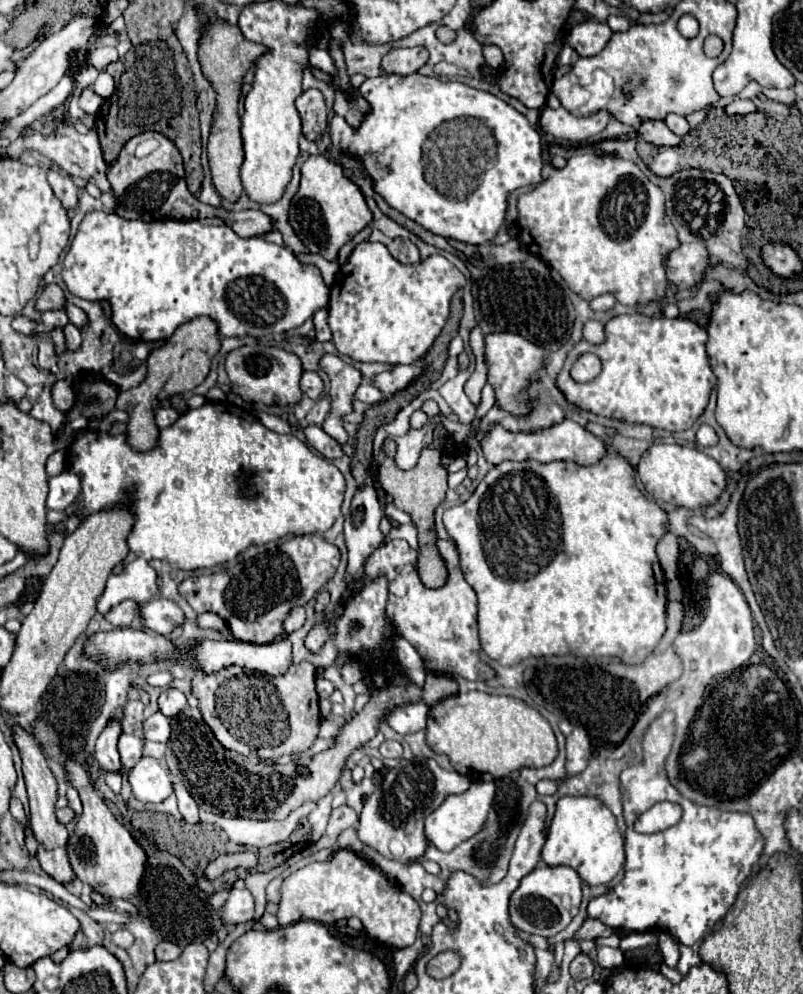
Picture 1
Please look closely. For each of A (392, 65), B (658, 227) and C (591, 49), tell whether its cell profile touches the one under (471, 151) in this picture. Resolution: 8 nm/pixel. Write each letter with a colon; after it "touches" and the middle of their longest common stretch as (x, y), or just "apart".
A: touches (401, 74)
B: touches (540, 178)
C: apart

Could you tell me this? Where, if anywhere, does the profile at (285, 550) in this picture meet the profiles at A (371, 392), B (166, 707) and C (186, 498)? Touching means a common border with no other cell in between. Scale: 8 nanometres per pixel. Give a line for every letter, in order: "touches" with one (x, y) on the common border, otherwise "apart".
A: apart
B: apart
C: touches (308, 534)

